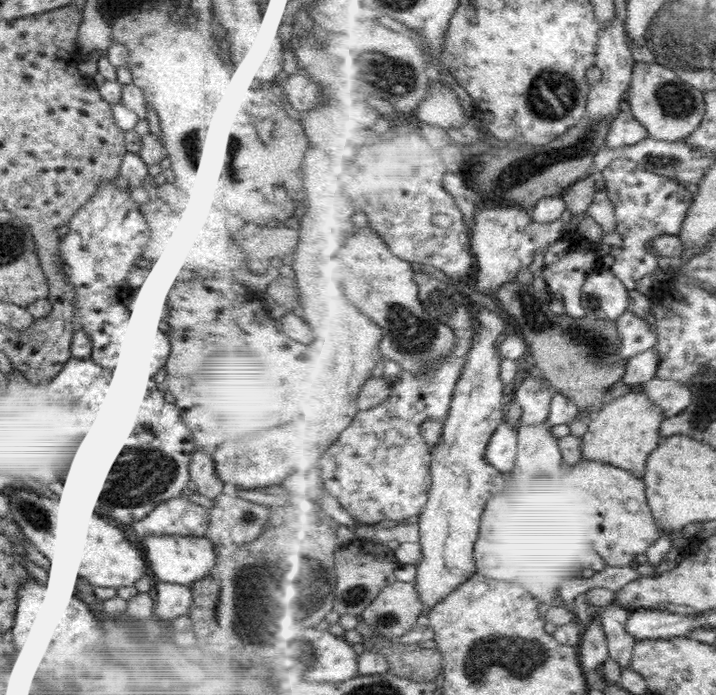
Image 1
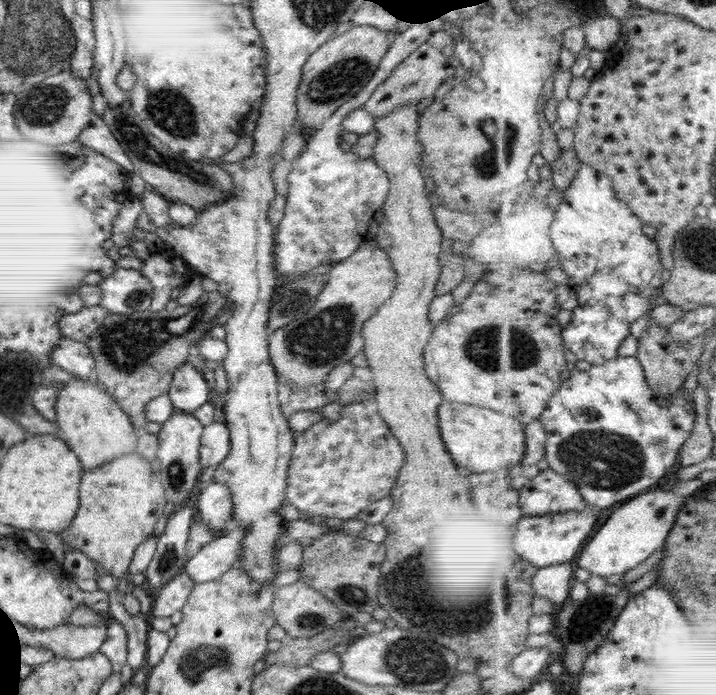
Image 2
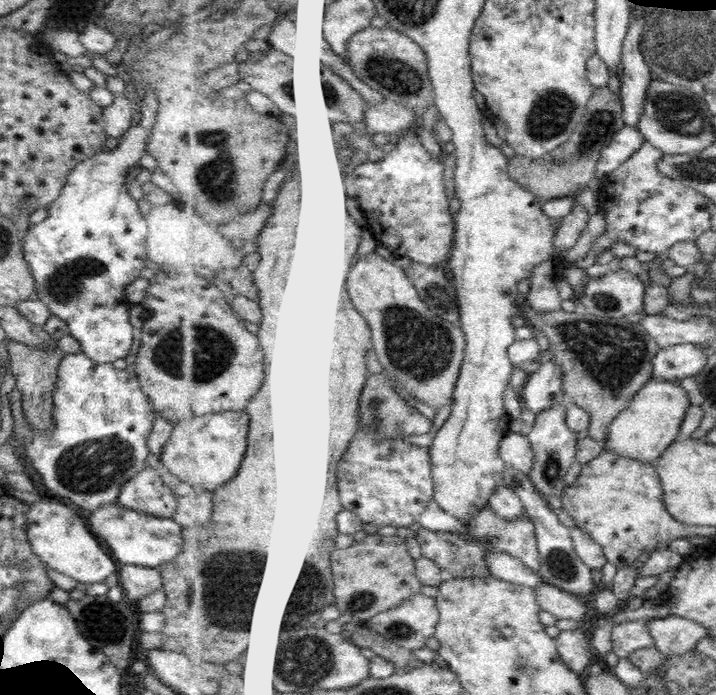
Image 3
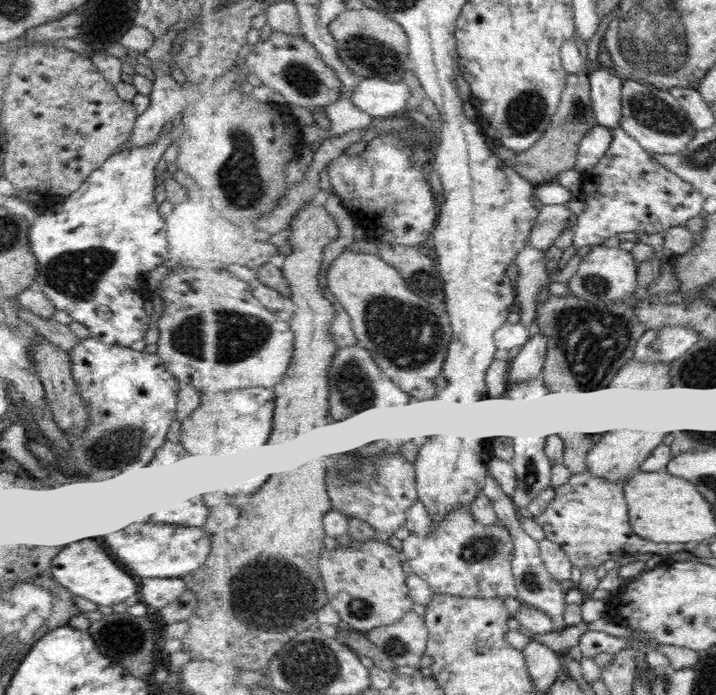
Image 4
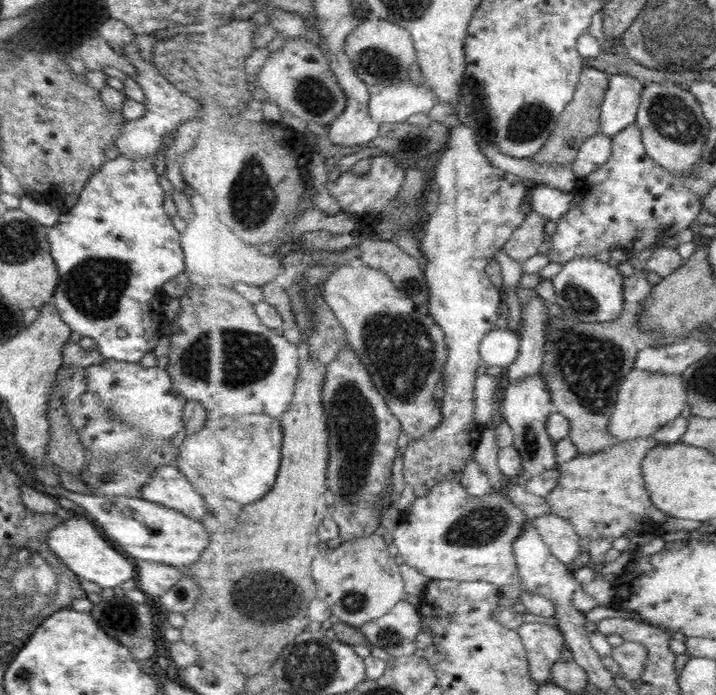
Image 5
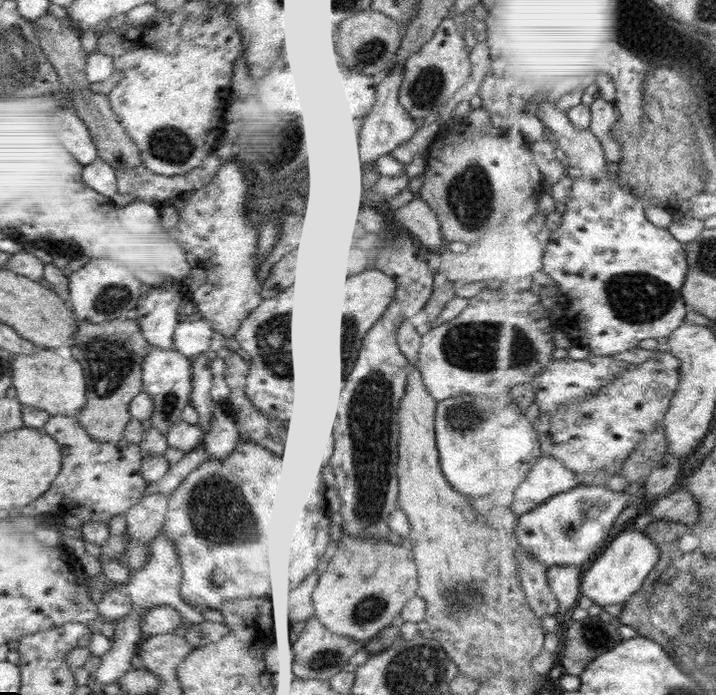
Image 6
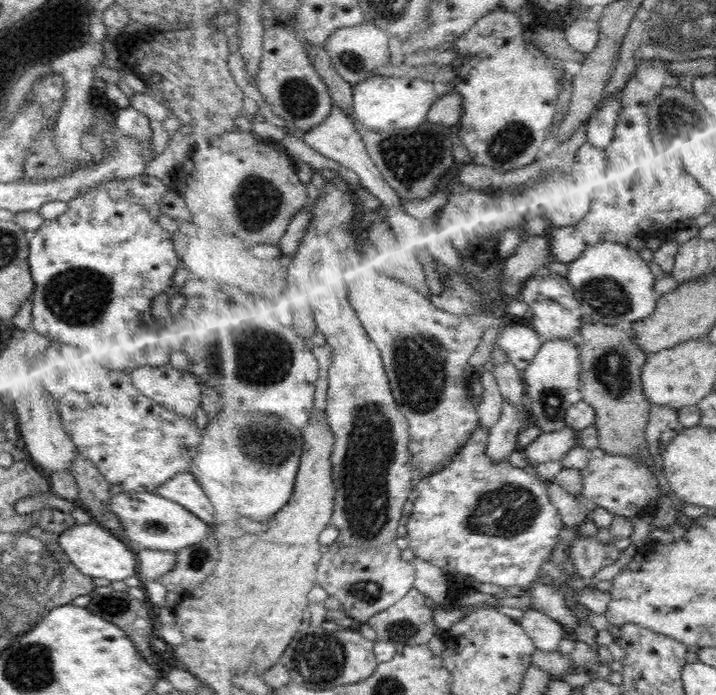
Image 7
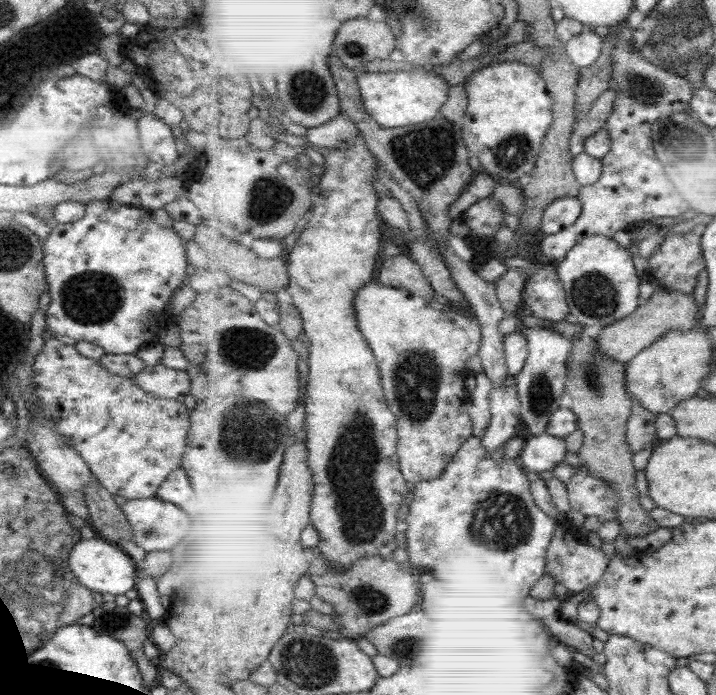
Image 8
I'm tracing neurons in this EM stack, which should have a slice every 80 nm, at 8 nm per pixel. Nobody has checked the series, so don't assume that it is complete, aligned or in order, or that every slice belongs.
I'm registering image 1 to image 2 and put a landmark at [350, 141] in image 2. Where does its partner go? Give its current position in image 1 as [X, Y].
[376, 132]

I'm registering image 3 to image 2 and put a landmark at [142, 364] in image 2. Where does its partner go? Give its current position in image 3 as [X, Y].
[593, 371]

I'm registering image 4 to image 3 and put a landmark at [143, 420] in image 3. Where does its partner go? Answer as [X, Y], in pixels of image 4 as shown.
[165, 400]

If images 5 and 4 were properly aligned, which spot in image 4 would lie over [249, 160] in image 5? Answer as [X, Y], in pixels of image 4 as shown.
[243, 145]

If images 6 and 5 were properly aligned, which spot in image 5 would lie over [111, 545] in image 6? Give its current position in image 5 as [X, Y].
[587, 550]

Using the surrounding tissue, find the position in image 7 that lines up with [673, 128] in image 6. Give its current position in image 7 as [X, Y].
[31, 122]

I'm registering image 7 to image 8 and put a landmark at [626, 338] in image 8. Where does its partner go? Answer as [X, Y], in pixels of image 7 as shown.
[646, 337]

